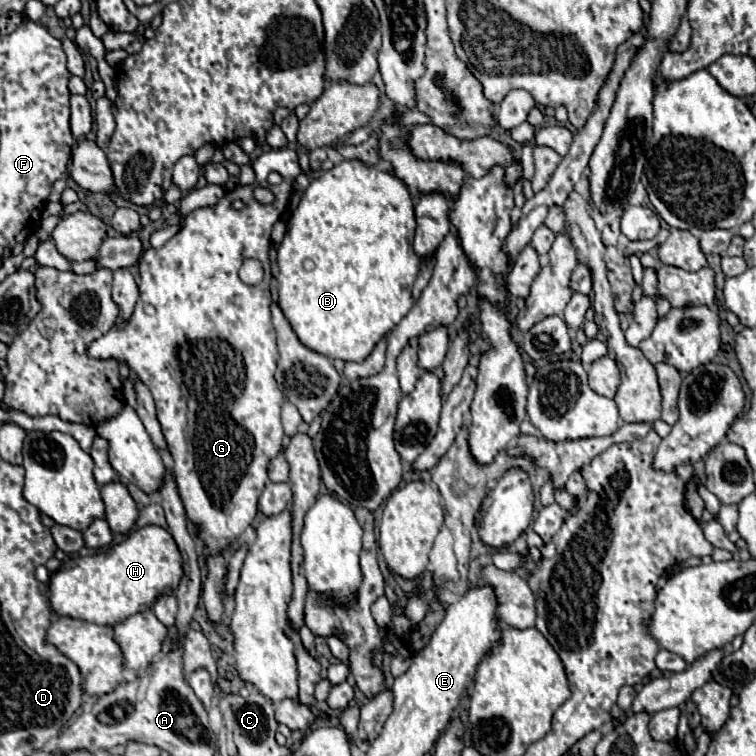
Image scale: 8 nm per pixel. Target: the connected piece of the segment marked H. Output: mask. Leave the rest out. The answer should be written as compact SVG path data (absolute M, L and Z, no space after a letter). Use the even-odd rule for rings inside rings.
M145 526L131 532L127 540L111 550L79 558L53 572L49 580L49 602L61 616L115 626L123 618L149 608L163 594L173 594L181 576L181 552L171 534L161 526Z

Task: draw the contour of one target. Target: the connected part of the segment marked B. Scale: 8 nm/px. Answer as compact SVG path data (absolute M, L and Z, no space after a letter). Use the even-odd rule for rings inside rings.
M345 160L321 178L311 180L277 252L279 308L307 348L329 358L363 362L375 344L399 324L413 306L409 286L413 286L421 266L421 258L411 248L413 230L411 194L391 172L377 170L361 160Z

